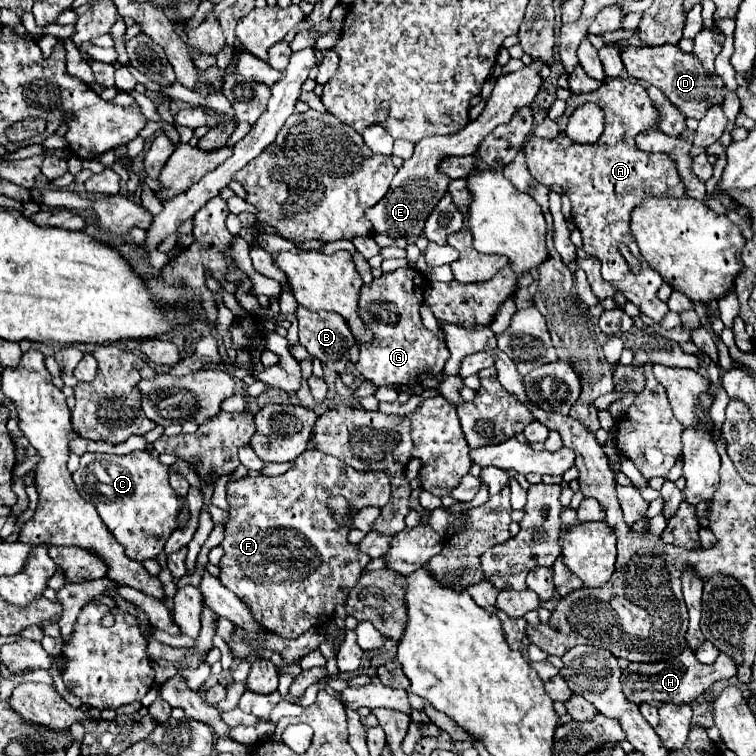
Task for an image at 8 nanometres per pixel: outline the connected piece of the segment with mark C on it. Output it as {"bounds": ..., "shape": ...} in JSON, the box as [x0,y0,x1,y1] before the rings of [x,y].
{"bounds":[72,451,182,561],"shape":[[[132,451],[122,457],[86,453],[80,457],[80,467],[72,477],[78,493],[96,507],[106,527],[134,561],[160,555],[172,531],[180,527],[178,515],[182,511],[182,501],[168,483],[168,467],[146,451]]]}

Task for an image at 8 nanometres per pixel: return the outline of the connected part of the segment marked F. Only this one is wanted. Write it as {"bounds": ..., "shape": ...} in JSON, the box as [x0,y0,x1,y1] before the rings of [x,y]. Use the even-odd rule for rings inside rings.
{"bounds":[220,449,390,639],"shape":[[[310,449],[304,451],[294,465],[278,477],[244,477],[228,483],[228,521],[224,531],[224,541],[220,547],[224,555],[220,559],[220,581],[226,589],[236,593],[244,601],[256,621],[266,625],[266,629],[278,633],[284,639],[296,639],[310,627],[326,623],[334,607],[346,601],[346,591],[356,585],[362,575],[362,569],[370,563],[370,557],[360,553],[356,545],[348,543],[348,525],[338,525],[328,507],[326,499],[332,495],[346,497],[354,511],[362,507],[384,507],[390,499],[390,479],[382,471],[356,471],[344,465],[332,455]],[[264,577],[290,577],[286,581],[264,581]]]}

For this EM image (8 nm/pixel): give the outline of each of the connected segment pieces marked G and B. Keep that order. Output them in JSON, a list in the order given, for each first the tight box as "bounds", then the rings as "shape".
[{"bounds":[356,267,448,387],"shape":[[[402,267],[392,273],[384,273],[370,285],[362,287],[360,317],[372,329],[372,333],[376,333],[376,341],[360,347],[356,369],[376,387],[420,383],[426,377],[438,375],[448,359],[446,341],[422,325],[420,305],[424,303],[424,285],[424,277],[414,267]]]},{"bounds":[296,307,356,375],"shape":[[[298,307],[296,319],[300,345],[330,371],[338,375],[344,373],[350,361],[348,351],[356,343],[352,341],[352,333],[348,325],[344,325],[344,319],[336,317],[336,313],[312,313],[304,307]]]}]

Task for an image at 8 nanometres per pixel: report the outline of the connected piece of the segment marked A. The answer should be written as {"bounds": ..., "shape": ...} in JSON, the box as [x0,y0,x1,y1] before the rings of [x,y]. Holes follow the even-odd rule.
{"bounds":[524,79,686,321],"shape":[[[606,79],[600,89],[592,91],[592,93],[582,93],[582,95],[570,95],[568,101],[566,101],[566,111],[562,117],[556,119],[558,127],[560,127],[560,133],[554,137],[554,139],[542,139],[542,137],[536,137],[532,135],[524,147],[524,153],[526,153],[526,165],[528,165],[528,171],[530,175],[540,181],[540,183],[546,183],[546,185],[560,185],[562,191],[570,197],[570,203],[572,203],[572,219],[576,223],[576,227],[580,229],[582,233],[582,239],[584,239],[584,251],[592,257],[596,257],[600,263],[602,263],[602,277],[604,281],[608,281],[610,285],[614,285],[618,291],[622,291],[626,295],[628,301],[632,301],[644,315],[652,317],[654,321],[662,321],[662,317],[668,313],[668,305],[662,303],[658,299],[658,289],[662,285],[662,277],[642,259],[640,255],[640,249],[632,237],[632,231],[630,231],[630,215],[632,211],[642,203],[644,197],[684,197],[686,191],[684,191],[684,185],[678,177],[678,171],[676,171],[676,163],[668,157],[668,155],[662,155],[662,153],[644,153],[636,147],[636,141],[634,137],[648,129],[648,127],[656,127],[656,107],[652,105],[648,93],[646,93],[646,87],[642,87],[640,83],[630,83],[628,79]],[[588,101],[594,101],[600,105],[600,109],[604,111],[604,133],[602,137],[596,141],[596,143],[576,143],[576,141],[568,141],[568,135],[566,135],[566,123],[570,119],[570,115],[574,113],[574,109],[580,105],[580,103],[588,103]],[[620,243],[626,243],[632,251],[632,255],[636,259],[642,261],[642,273],[640,275],[632,275],[632,271],[628,269],[628,263],[626,259],[622,257],[618,245]]]}

